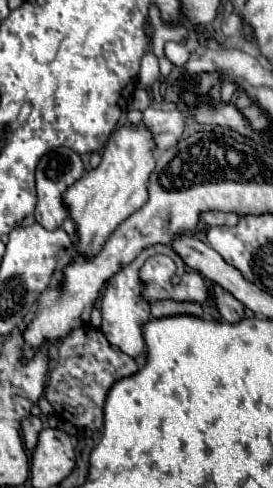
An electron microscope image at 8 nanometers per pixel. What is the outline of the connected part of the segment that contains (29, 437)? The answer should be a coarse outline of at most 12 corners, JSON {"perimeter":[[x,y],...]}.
{"perimeter":[[38,416],[22,420],[26,448],[34,450],[42,420]]}

